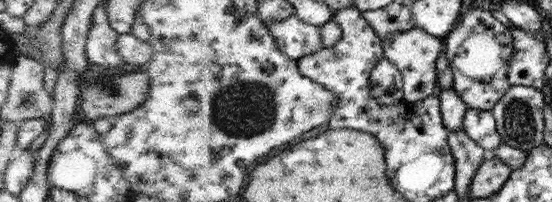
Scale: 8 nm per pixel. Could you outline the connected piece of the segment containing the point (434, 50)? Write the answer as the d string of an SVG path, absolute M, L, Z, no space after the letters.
M421 27L411 31L390 34L384 41L386 57L392 59L404 74L406 98L408 102L419 102L437 94L440 89L440 74L438 73L438 62L441 53L447 47L444 37L429 34L429 31Z

